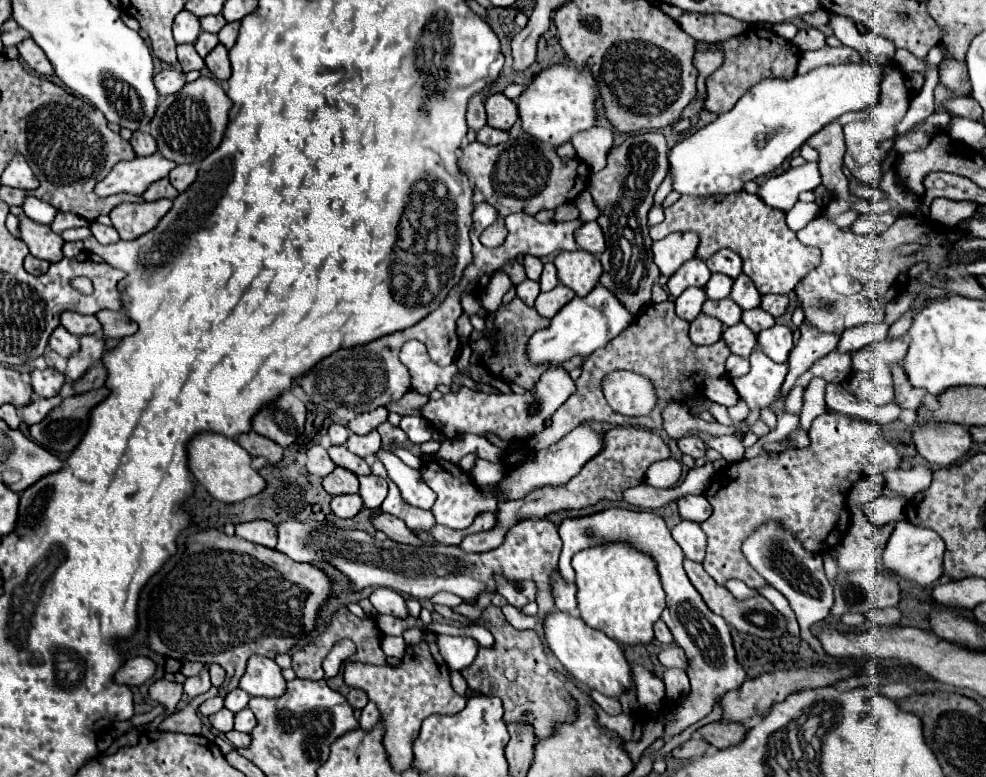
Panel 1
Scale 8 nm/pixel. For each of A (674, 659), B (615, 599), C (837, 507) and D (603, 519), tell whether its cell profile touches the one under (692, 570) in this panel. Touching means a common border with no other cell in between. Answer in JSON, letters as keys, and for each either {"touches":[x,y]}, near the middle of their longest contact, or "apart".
{"A":"apart","B":"apart","C":{"touches":[711,575]},"D":{"touches":[701,596]}}

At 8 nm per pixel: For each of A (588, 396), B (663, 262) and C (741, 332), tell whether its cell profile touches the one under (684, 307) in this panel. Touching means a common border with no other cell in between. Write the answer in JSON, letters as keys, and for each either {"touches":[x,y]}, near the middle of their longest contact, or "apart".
{"A":{"touches":[681,317]},"B":"apart","C":"apart"}

